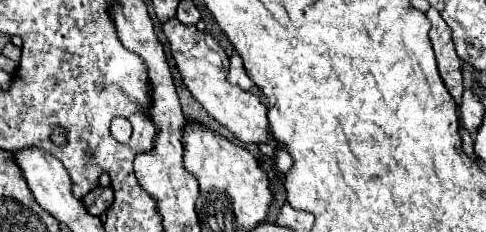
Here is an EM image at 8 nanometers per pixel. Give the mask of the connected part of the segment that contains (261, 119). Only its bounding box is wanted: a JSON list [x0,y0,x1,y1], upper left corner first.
[163,18,277,146]

